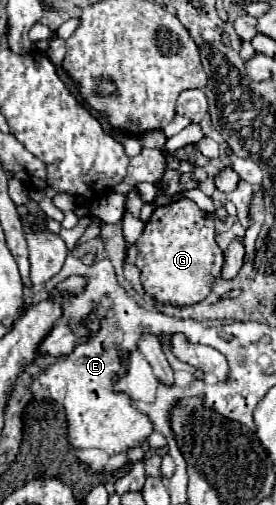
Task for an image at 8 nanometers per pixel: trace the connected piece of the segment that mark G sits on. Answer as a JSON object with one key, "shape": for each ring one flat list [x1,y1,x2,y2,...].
{"shape":[[179,199,169,205,157,207,151,219,145,223,143,235,137,239,137,267,141,269,141,283,147,295,155,299,155,303,169,303,175,307,187,307,203,301,221,273,223,251,215,243,215,227,213,219,205,219,203,211,191,199]]}

